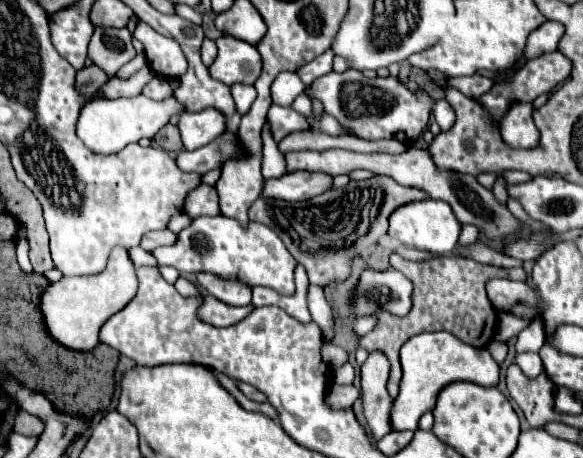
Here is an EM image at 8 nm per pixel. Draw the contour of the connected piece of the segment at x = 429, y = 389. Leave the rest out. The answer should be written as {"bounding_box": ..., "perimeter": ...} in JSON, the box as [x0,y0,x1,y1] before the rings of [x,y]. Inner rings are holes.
{"bounding_box":[390,332,500,430],"perimeter":[[[424,332],[412,336],[400,348],[400,364],[402,364],[402,382],[400,382],[400,394],[392,404],[392,414],[390,414],[392,430],[416,430],[420,416],[434,410],[436,398],[444,386],[458,380],[476,382],[480,386],[496,386],[500,376],[500,366],[486,348],[468,346],[448,332]]]}

